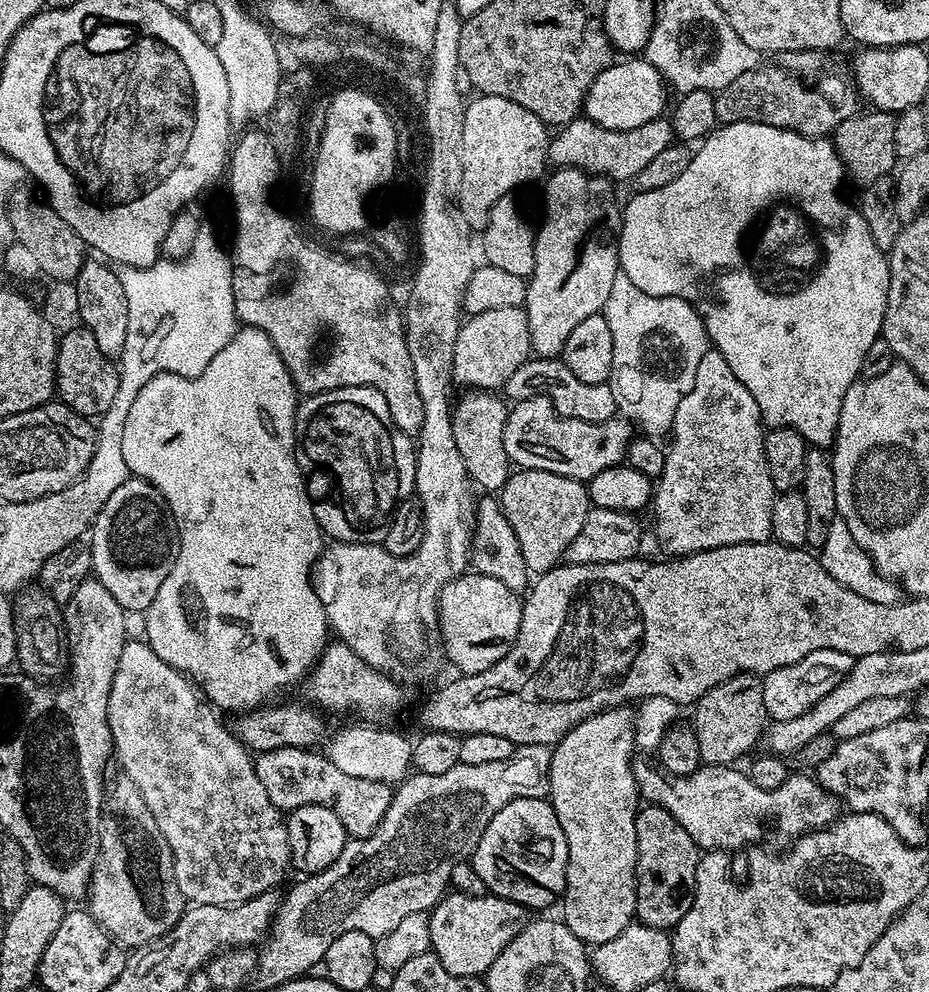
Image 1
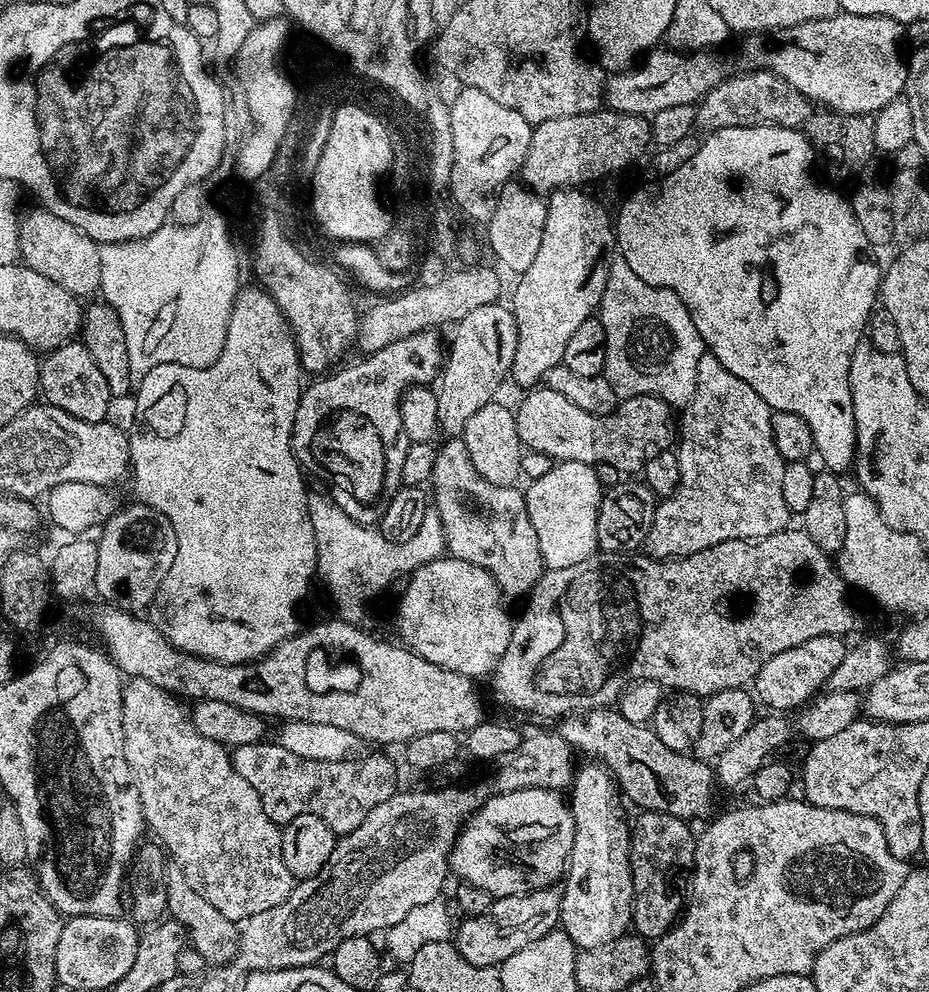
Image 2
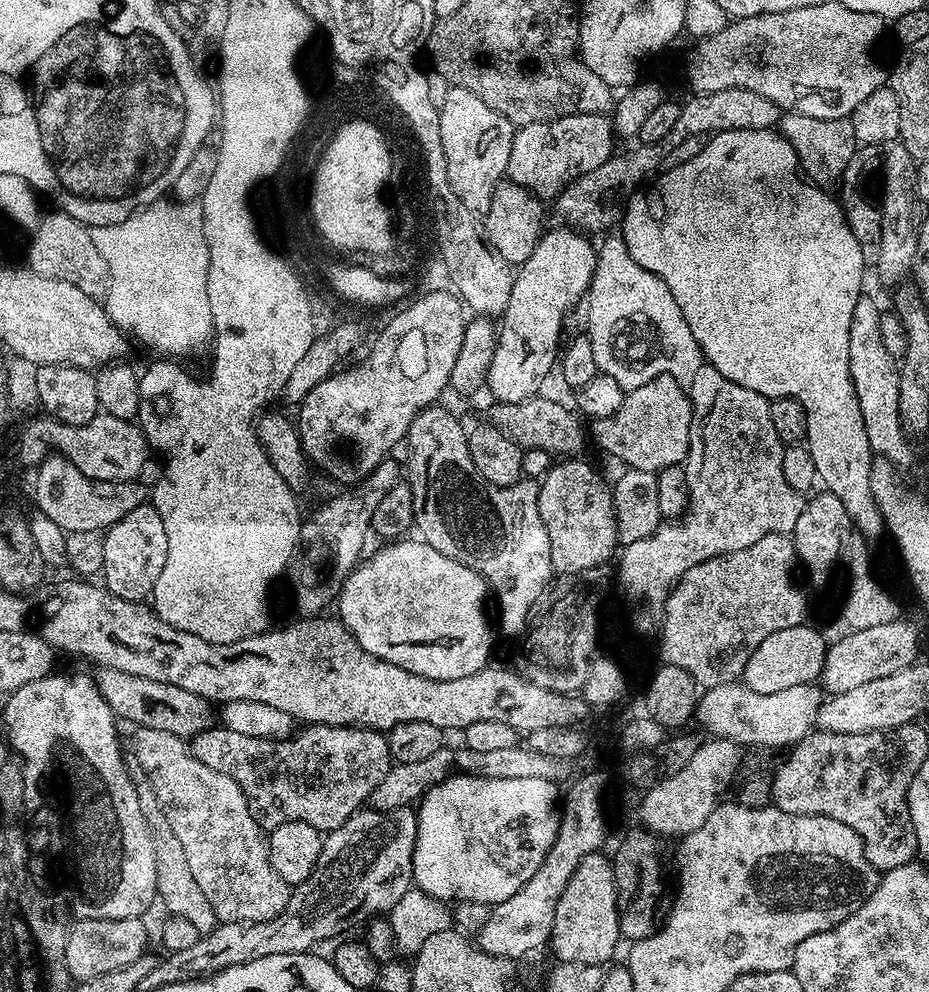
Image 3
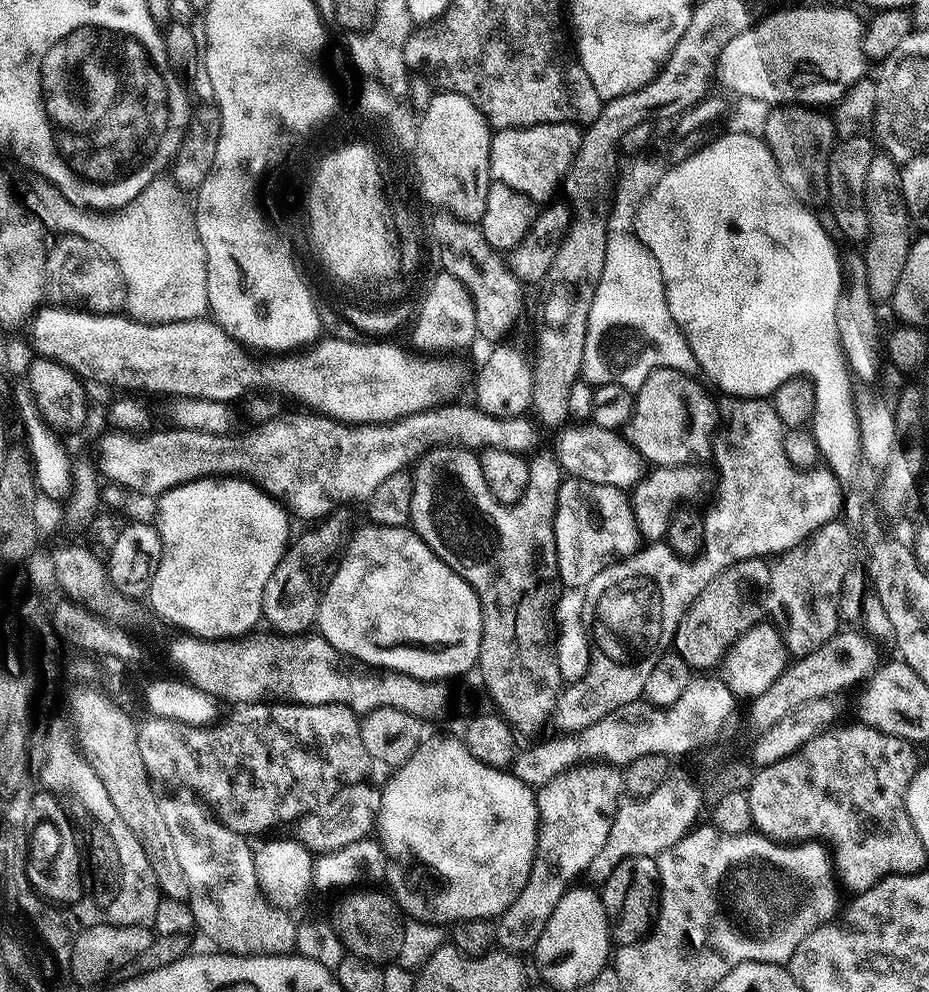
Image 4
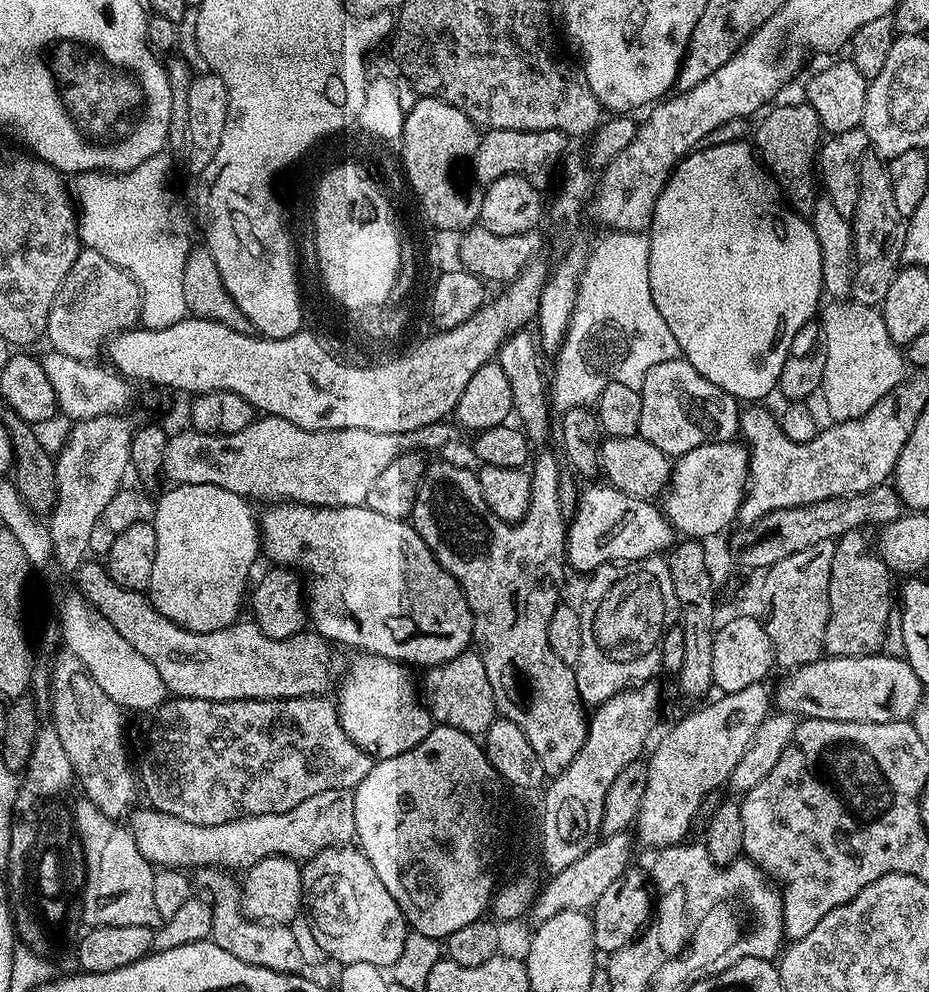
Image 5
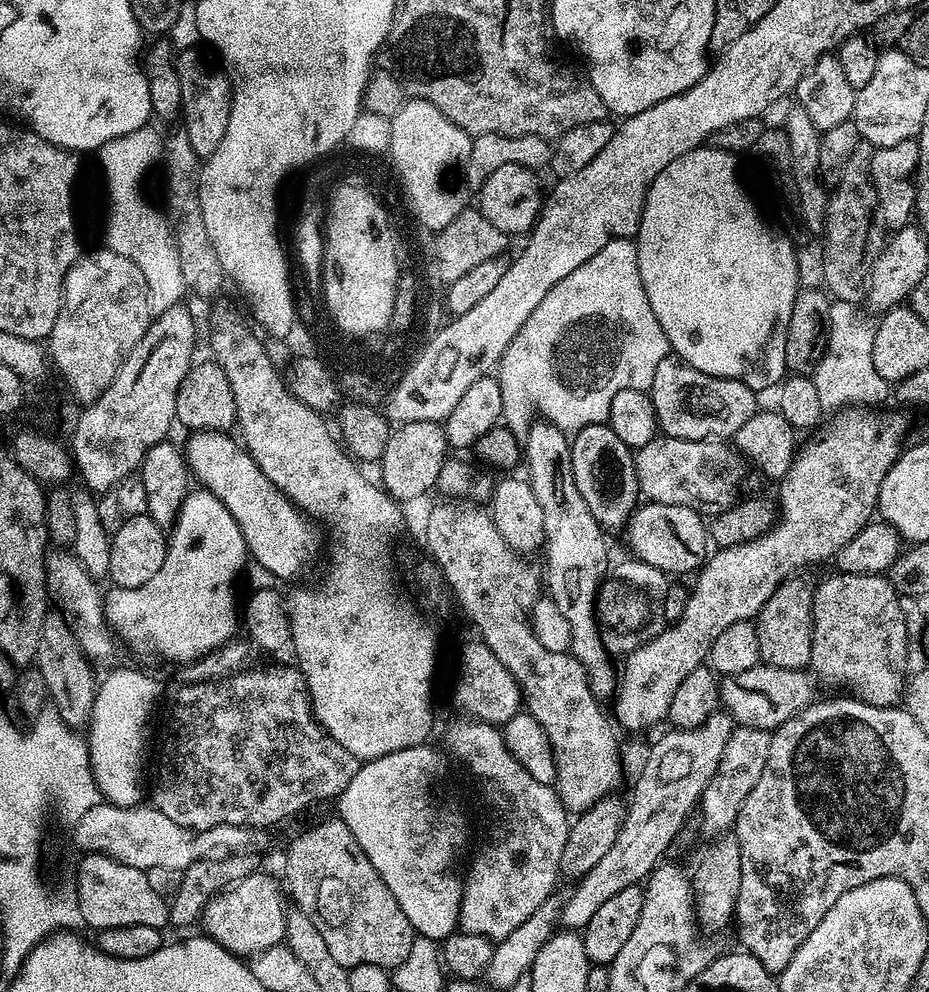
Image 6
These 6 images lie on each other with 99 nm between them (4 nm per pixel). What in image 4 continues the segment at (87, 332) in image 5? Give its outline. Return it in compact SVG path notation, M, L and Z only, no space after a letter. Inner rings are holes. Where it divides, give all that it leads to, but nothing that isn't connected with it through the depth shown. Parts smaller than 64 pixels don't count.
M64 234L61 237L61 240L57 244L55 241L48 250L48 279L51 287L53 289L55 287L61 288L62 291L69 292L80 303L77 305L83 306L92 314L119 313L125 307L128 290L115 262L109 260L99 248L86 242L86 238L78 238L71 234Z

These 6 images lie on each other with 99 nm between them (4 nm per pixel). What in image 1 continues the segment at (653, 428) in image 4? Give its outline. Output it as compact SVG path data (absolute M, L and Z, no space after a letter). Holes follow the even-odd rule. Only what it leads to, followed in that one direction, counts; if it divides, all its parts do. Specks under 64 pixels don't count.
M534 395L528 400L517 400L508 409L504 441L509 461L517 469L537 468L550 474L562 474L581 482L589 482L599 471L623 465L628 454L628 444L634 438L634 428L627 419L613 418L606 422L582 422L578 418L559 416L545 396Z

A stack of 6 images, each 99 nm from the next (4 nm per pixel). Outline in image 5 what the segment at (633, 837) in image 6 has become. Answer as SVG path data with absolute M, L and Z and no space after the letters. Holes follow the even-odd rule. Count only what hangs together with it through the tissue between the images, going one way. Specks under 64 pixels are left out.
M765 683L751 684L746 686L746 690L741 692L730 692L717 695L717 700L713 704L708 704L705 708L700 708L697 712L692 712L681 724L676 724L664 736L664 741L657 746L647 757L648 777L644 783L644 793L640 803L640 812L634 821L635 839L641 840L644 844L649 844L652 850L669 848L672 844L681 843L688 832L688 827L692 824L692 819L696 816L696 811L700 808L704 796L708 796L719 784L725 785L728 775L734 770L746 754L746 750L752 744L754 734L758 730L760 723L770 715L770 690L767 690Z

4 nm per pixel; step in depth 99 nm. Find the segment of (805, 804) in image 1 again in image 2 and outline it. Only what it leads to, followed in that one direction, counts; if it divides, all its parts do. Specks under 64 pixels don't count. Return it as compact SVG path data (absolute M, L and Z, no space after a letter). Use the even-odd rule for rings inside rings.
M612 706L572 712L559 717L558 724L560 724L558 725L560 737L577 753L585 752L588 758L607 768L608 773L616 782L617 789L622 793L623 799L627 803L629 800L630 803L637 804L637 809L646 812L661 812L664 816L670 816L681 822L704 819L707 821L713 815L713 769L707 763L697 760L691 755L683 752L671 752L666 746L662 746L651 727L631 724L619 710Z

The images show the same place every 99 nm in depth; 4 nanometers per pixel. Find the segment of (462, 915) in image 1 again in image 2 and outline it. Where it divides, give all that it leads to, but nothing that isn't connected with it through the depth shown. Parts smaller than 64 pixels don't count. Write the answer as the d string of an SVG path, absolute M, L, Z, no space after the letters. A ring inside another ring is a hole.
M559 887L543 888L521 896L505 896L493 899L492 905L481 916L464 916L455 925L454 943L458 954L474 966L496 968L503 964L510 954L530 946L548 932L557 931L560 923Z

